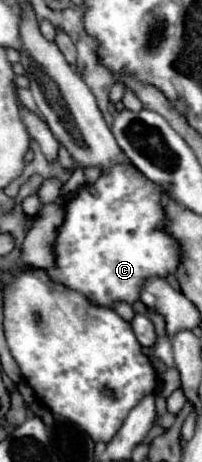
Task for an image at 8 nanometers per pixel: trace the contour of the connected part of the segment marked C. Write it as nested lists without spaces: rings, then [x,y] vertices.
[[[125,164],[101,174],[93,192],[81,188],[65,206],[65,222],[55,240],[57,268],[49,270],[49,276],[85,294],[93,304],[109,306],[117,300],[133,304],[147,278],[175,274],[181,250],[161,230],[165,222],[159,204],[161,192],[165,188]]]

